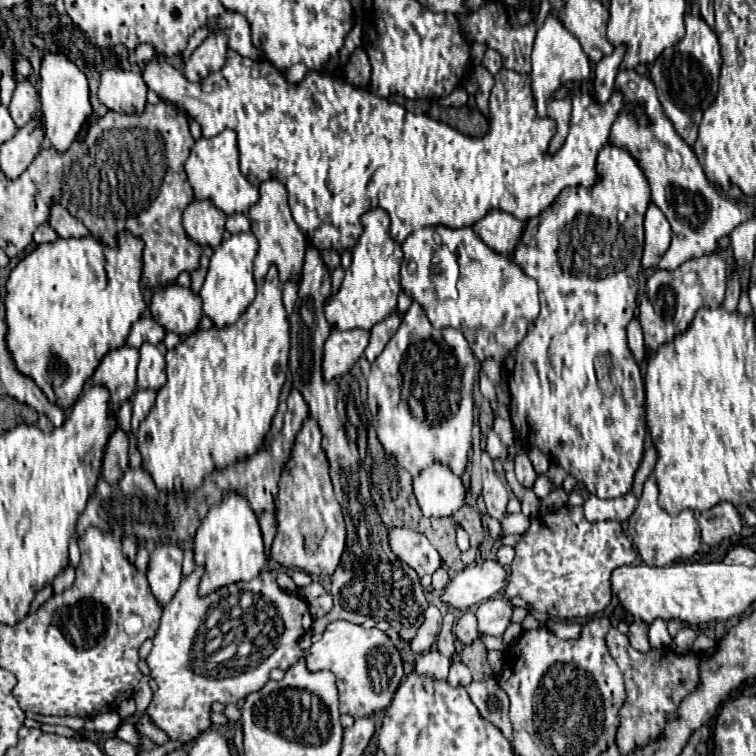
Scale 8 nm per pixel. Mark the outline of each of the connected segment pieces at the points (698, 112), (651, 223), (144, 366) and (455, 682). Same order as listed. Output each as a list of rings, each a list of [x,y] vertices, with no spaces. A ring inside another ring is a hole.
[[[691,13],[685,15],[685,37],[671,49],[665,49],[657,61],[651,65],[651,81],[657,87],[657,97],[663,105],[665,115],[673,121],[675,131],[685,139],[689,147],[697,141],[699,123],[703,117],[703,111],[715,101],[717,89],[719,89],[719,67],[721,67],[721,55],[719,55],[719,41],[715,31],[701,19]]]
[[[651,203],[645,213],[645,251],[643,251],[643,269],[655,267],[661,255],[669,249],[671,243],[671,225],[665,219],[663,211]]]
[[[143,343],[139,349],[139,365],[137,365],[137,387],[139,389],[161,389],[167,379],[165,371],[165,355],[151,343]]]
[[[455,661],[451,665],[451,671],[449,671],[449,683],[453,687],[459,687],[459,685],[469,685],[471,683],[471,671],[461,663],[461,661]]]

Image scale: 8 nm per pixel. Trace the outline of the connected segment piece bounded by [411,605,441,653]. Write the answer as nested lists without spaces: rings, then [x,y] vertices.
[[[429,605],[429,609],[425,611],[425,621],[421,623],[421,627],[417,629],[417,635],[411,641],[411,649],[415,653],[423,653],[433,647],[439,633],[439,619],[441,619],[439,609],[435,605]]]

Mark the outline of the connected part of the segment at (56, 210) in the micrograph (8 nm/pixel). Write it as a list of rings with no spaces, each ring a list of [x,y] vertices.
[[[57,201],[51,203],[49,223],[57,231],[59,237],[87,237],[87,235],[91,235],[87,231],[87,227],[73,215],[69,215],[69,211],[65,207],[61,207],[61,203],[57,203]]]

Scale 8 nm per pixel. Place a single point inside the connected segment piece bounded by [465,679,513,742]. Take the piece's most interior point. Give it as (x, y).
(493, 704)

